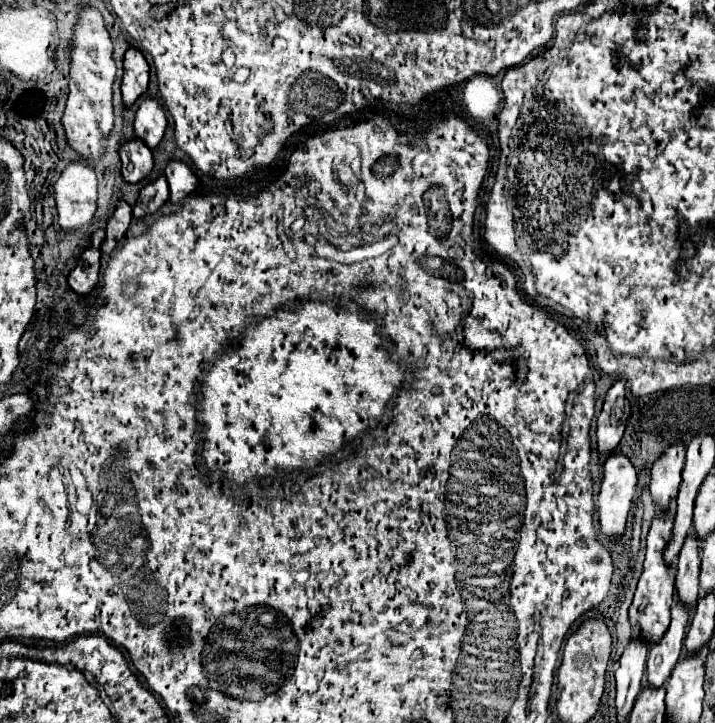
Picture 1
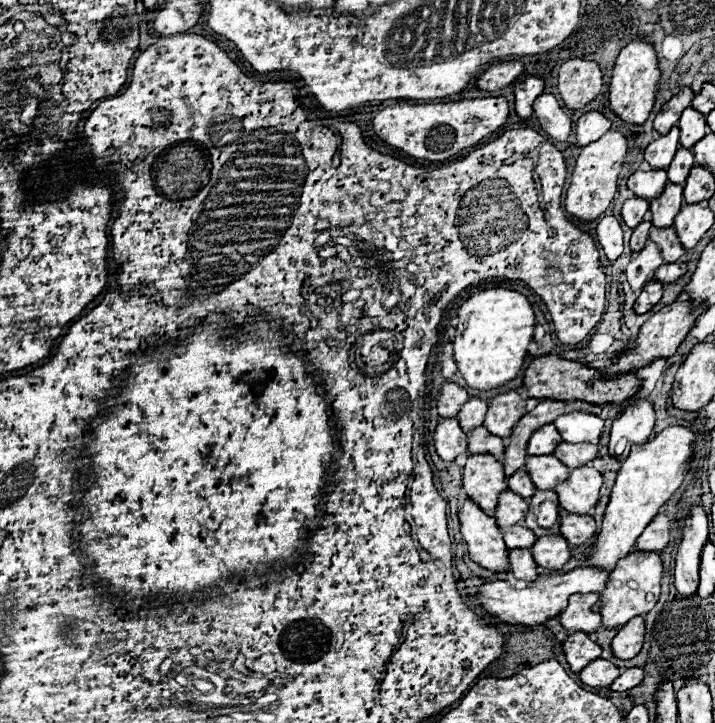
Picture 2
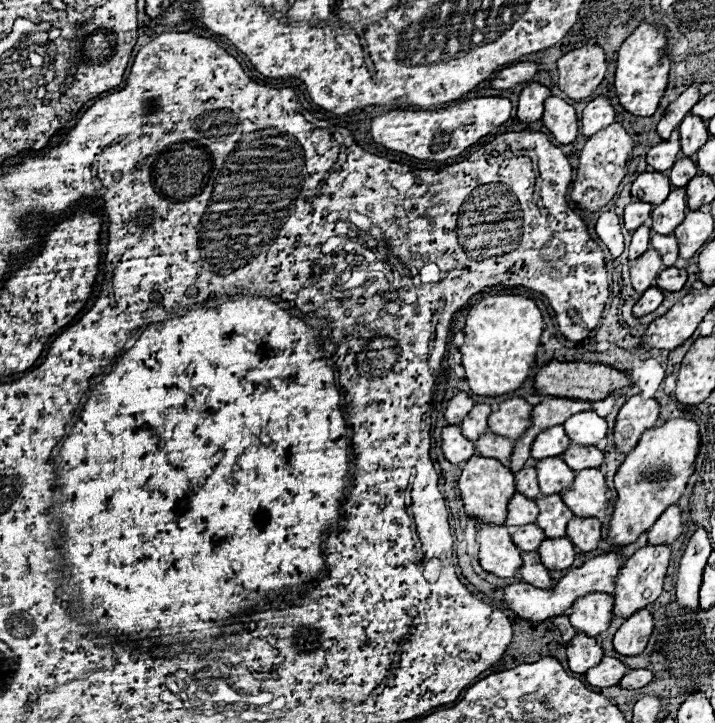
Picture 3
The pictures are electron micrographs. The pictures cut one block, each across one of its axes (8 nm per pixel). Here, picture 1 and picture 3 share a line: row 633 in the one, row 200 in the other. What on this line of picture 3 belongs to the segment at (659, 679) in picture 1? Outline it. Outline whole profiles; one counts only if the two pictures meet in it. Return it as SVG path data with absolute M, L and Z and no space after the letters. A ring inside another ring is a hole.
M674 188L662 204L654 206L652 230L656 234L672 234L676 226L680 226L680 220L684 220L684 214L686 214L686 190Z

